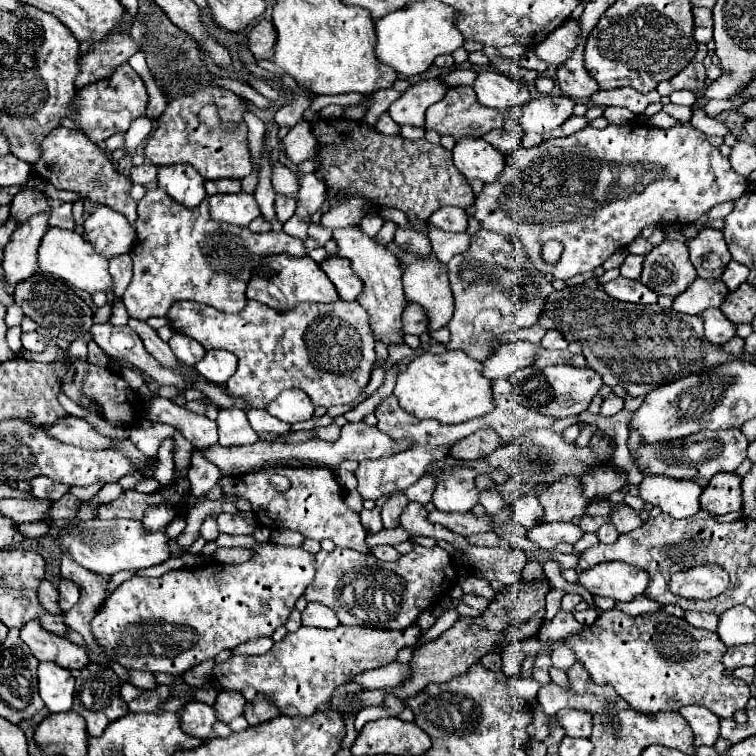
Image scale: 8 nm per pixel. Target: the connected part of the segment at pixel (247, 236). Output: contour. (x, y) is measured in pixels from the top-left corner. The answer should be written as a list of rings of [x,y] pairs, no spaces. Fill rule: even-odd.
[[[150,188],[143,199],[137,201],[137,245],[131,251],[133,257],[133,279],[123,295],[123,303],[129,311],[129,317],[147,321],[149,317],[163,317],[167,315],[169,307],[177,301],[197,301],[203,305],[211,305],[225,313],[237,313],[245,307],[245,287],[249,281],[249,271],[255,261],[259,261],[265,255],[277,255],[277,253],[289,253],[293,257],[307,255],[307,247],[301,239],[291,237],[283,231],[275,233],[251,233],[247,227],[235,227],[227,223],[215,223],[209,219],[207,199],[195,207],[187,209],[173,199],[161,188]]]

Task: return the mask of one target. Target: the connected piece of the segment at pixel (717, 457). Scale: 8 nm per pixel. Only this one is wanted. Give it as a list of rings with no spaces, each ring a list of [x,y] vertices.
[[[735,427],[725,431],[699,431],[683,441],[641,445],[635,463],[643,475],[669,475],[675,479],[691,479],[705,487],[711,477],[721,471],[735,473],[737,467],[747,459],[747,445],[749,441],[741,433],[741,429]]]

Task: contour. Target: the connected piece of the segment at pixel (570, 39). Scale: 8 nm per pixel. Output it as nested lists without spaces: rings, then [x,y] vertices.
[[[567,21],[553,33],[549,33],[537,47],[537,57],[543,59],[547,65],[561,65],[573,51],[575,39],[579,31],[579,21]]]

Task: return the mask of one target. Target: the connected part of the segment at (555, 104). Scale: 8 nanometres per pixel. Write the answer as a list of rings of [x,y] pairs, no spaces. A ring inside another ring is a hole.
[[[543,95],[537,99],[531,99],[527,105],[521,105],[519,123],[525,131],[545,133],[555,127],[559,127],[565,119],[573,115],[573,99],[569,97],[553,97]]]

